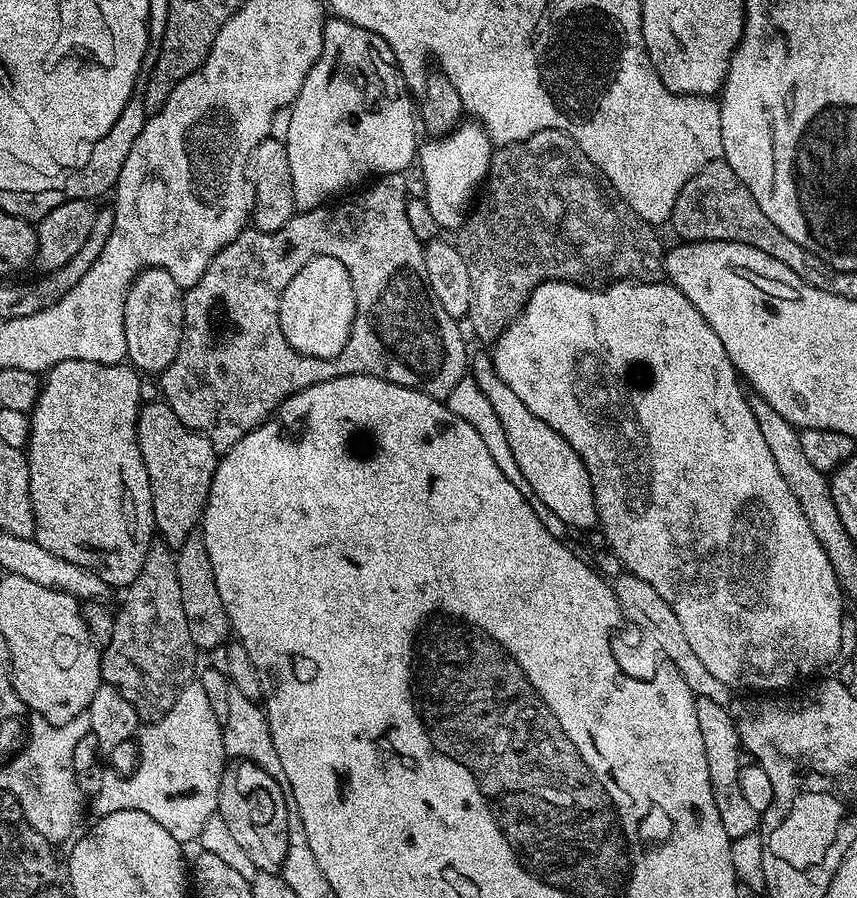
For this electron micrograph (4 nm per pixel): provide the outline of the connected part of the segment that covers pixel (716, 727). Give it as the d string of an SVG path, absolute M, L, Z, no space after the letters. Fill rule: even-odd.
M701 696L696 698L694 711L698 718L698 730L702 734L702 747L706 750L706 766L710 766L710 786L718 806L718 818L722 818L722 827L726 829L729 838L733 841L743 838L759 829L762 812L744 797L744 788L740 785L742 745L732 721L732 713L725 705L710 702L710 698Z

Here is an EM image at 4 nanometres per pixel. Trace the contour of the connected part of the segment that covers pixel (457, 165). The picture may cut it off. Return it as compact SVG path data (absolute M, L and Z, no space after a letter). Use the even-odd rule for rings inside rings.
M461 122L443 138L432 138L418 148L418 168L424 175L422 199L430 206L437 229L459 230L474 204L474 193L488 178L494 141L476 122ZM472 191L473 196L472 196Z

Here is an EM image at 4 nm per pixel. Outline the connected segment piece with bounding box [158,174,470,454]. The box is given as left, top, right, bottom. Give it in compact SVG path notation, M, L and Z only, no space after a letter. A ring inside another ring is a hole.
M400 174L379 177L375 191L370 192L368 196L361 197L355 204L348 201L347 208L335 209L330 206L330 214L322 214L320 216L320 226L324 226L324 232L326 232L324 234L324 250L328 250L330 258L338 258L338 262L342 262L342 266L346 266L346 270L350 270L352 289L356 295L357 302L352 333L350 334L348 343L346 343L345 349L338 354L336 360L319 360L316 357L301 355L297 355L293 358L294 360L287 360L284 357L284 352L287 353L289 351L289 346L283 338L282 330L279 329L279 299L282 298L282 290L286 290L286 286L290 286L290 278L294 278L294 274L298 274L298 270L302 270L302 265L300 264L300 252L296 256L290 256L290 254L284 254L284 250L278 250L278 246L276 246L278 238L274 238L273 232L260 232L253 227L240 232L238 238L234 238L234 242L230 242L225 246L212 259L210 266L206 266L206 270L198 283L185 291L182 342L178 346L178 354L174 358L174 362L170 362L170 366L166 366L166 370L159 373L158 380L160 380L161 390L164 391L164 396L162 396L163 403L168 404L170 410L174 410L174 414L178 414L178 418L186 427L193 428L196 432L201 432L215 446L217 453L223 454L229 452L247 432L263 424L277 408L280 408L282 402L286 402L286 398L290 398L294 394L298 394L318 382L326 382L330 378L353 376L354 374L373 376L374 378L382 378L386 382L394 382L398 386L422 390L422 394L430 394L434 399L442 401L447 401L450 390L454 390L454 386L458 386L458 382L465 379L466 373L470 368L470 352L464 349L464 336L460 333L461 325L454 318L450 318L450 314L446 314L446 310L442 310L442 305L438 302L438 298L434 298L434 294L428 285L424 244L418 238L414 238L414 230L410 230L410 221L406 219L406 206L410 199L410 193L408 193L407 186L404 185L404 179L405 177ZM218 317L221 321L233 323L236 331L233 337L225 341L225 345L220 344L220 348L216 348L216 352L212 352L209 322Z

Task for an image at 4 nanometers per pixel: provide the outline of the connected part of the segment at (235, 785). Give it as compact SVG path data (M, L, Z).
M238 760L225 767L220 779L216 811L222 822L226 822L238 846L246 850L250 862L254 862L256 869L261 872L279 873L284 867L288 849L289 803L281 781L266 774L262 766L249 760Z

